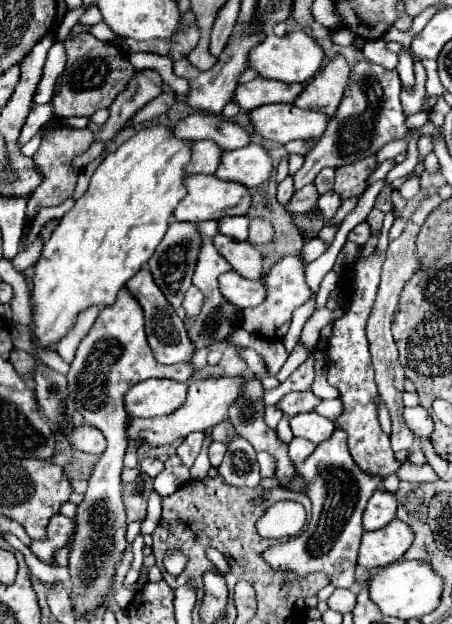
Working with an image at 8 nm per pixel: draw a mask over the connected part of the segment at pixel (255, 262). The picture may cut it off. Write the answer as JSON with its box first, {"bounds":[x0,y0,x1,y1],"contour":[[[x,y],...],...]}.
{"bounds":[213,234,263,280],"contour":[[[217,234],[213,238],[213,244],[237,274],[241,274],[243,278],[249,278],[249,280],[261,278],[263,256],[259,254],[259,250],[253,244],[249,244],[247,240],[239,242],[239,240],[233,240],[231,236],[223,236],[223,234]]]}

